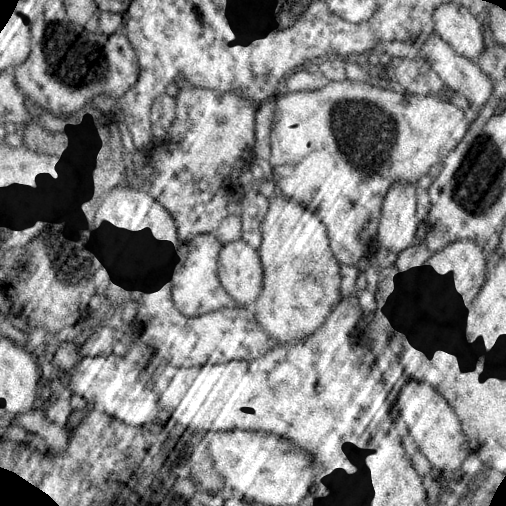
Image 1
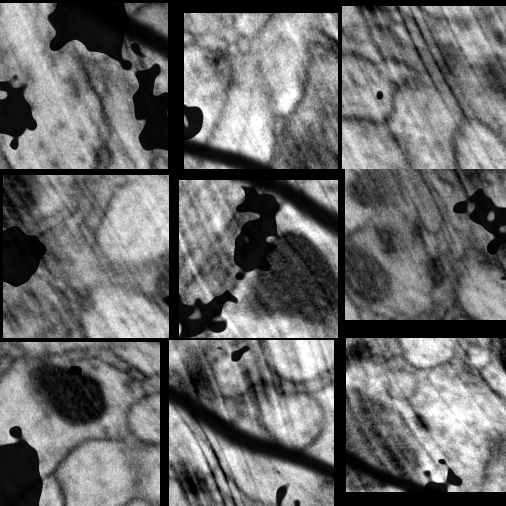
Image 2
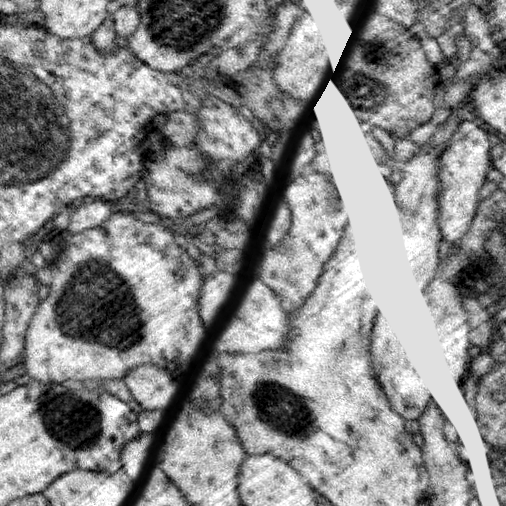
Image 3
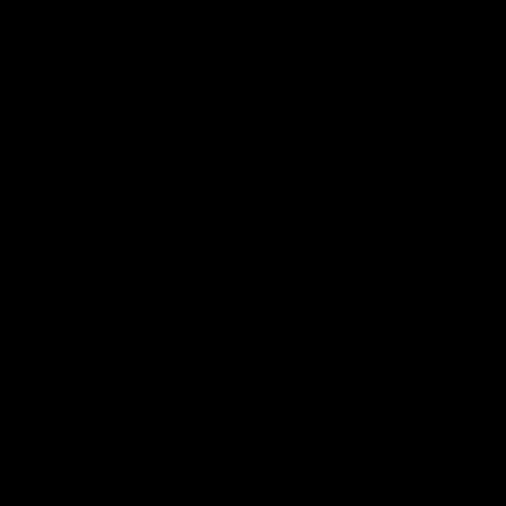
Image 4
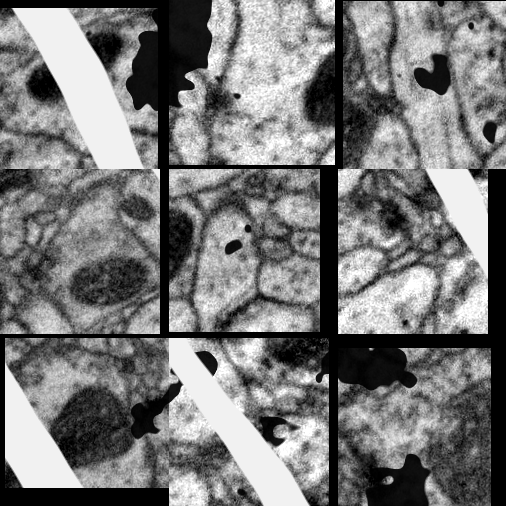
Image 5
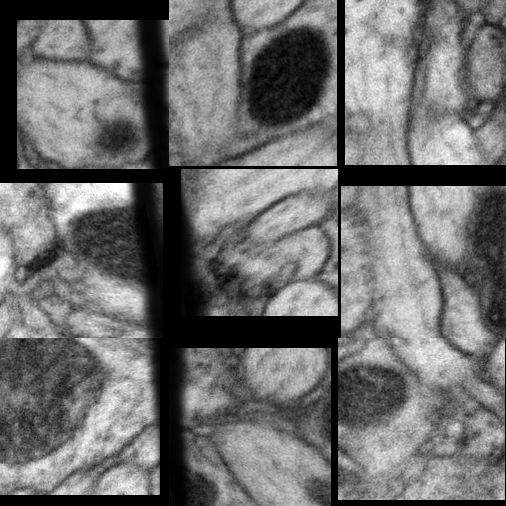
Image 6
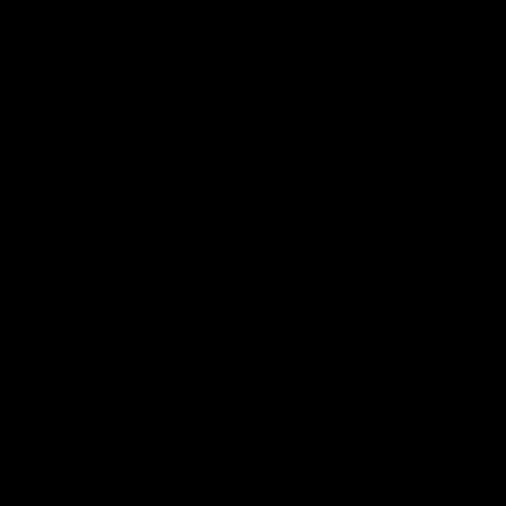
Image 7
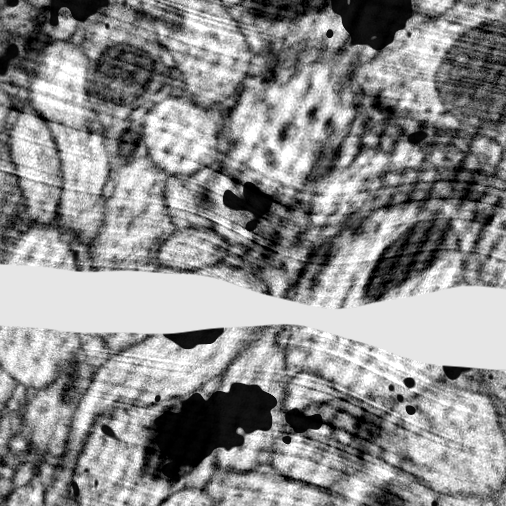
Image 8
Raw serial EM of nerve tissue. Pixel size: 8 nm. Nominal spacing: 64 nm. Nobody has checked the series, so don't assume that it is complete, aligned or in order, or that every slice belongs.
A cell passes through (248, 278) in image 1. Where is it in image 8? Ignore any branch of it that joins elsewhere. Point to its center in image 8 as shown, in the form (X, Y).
(190, 249)

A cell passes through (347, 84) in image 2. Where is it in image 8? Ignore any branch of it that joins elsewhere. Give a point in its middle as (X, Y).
(300, 457)

